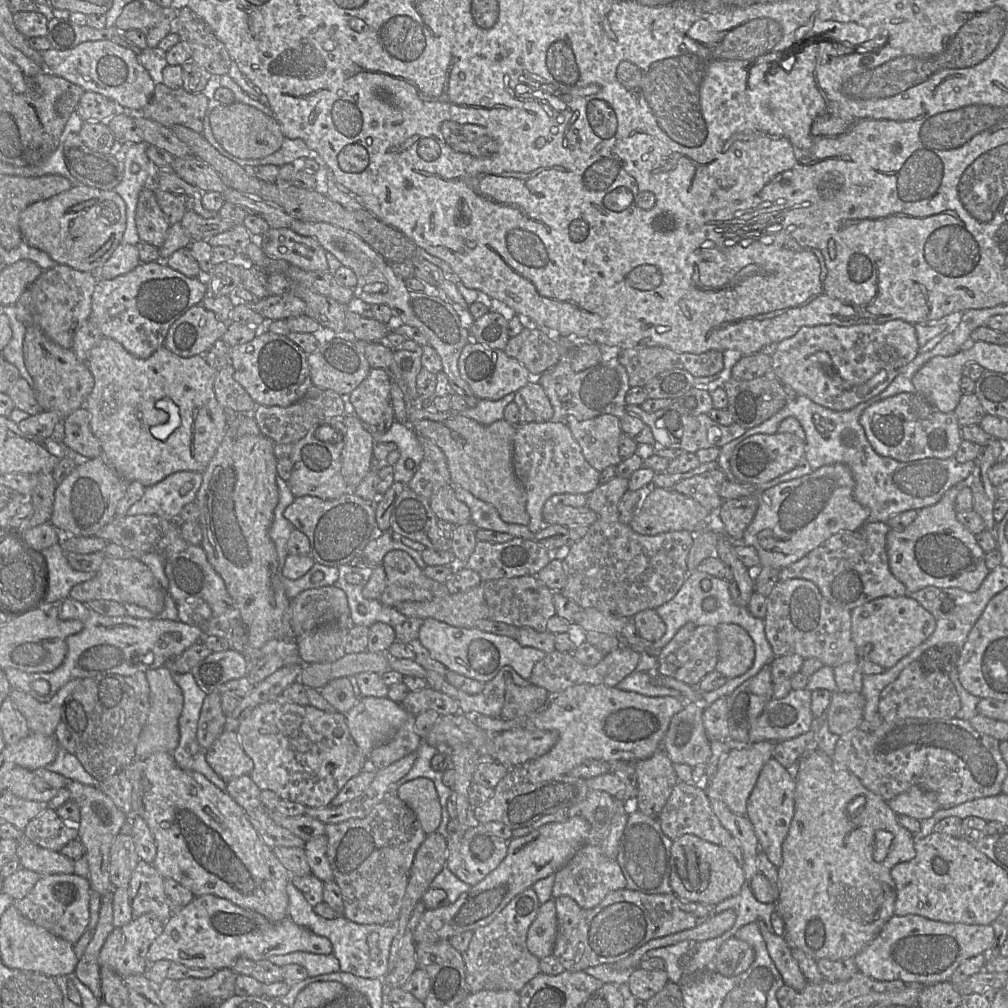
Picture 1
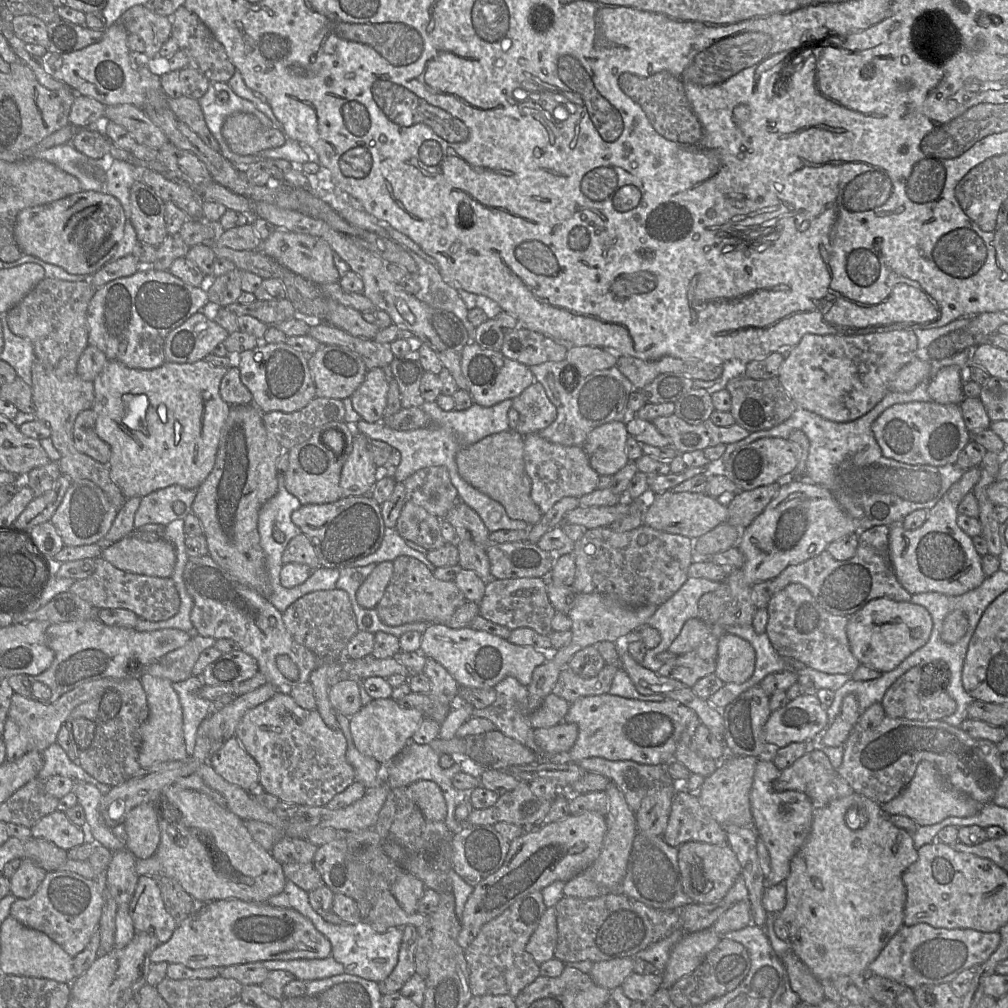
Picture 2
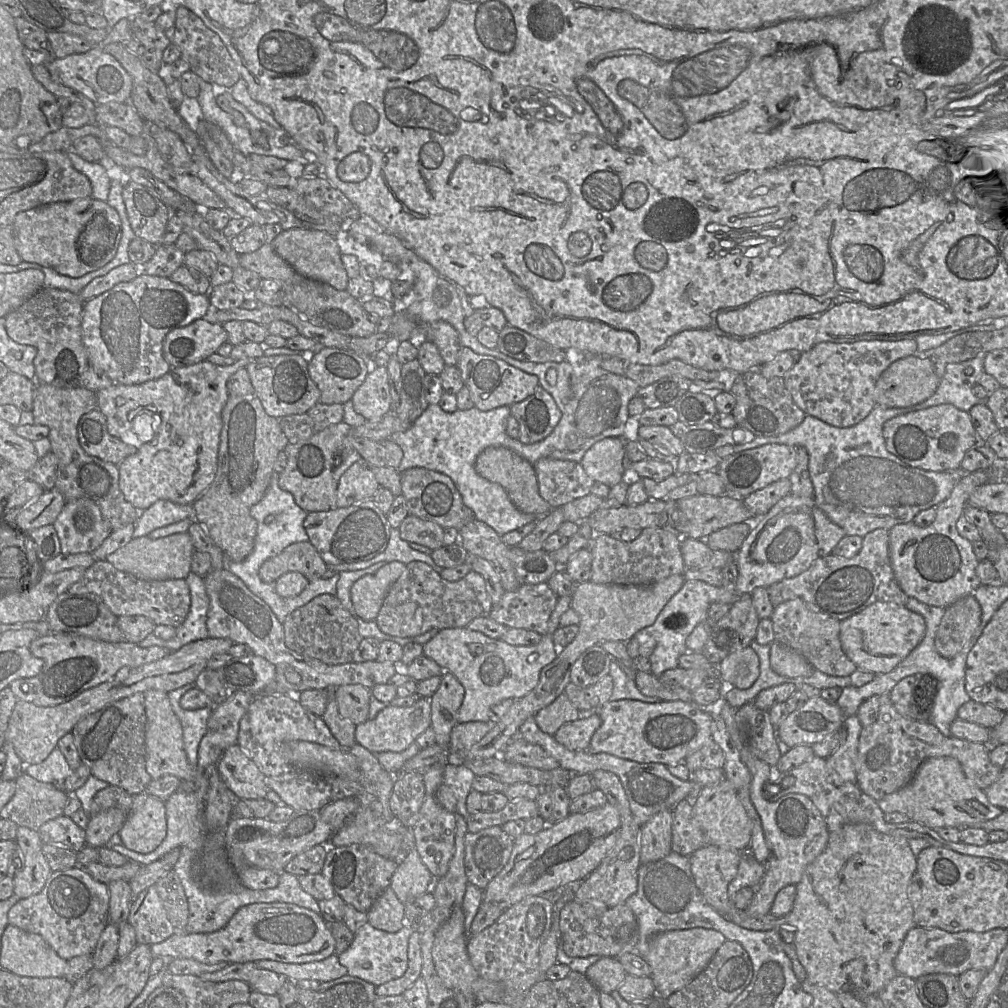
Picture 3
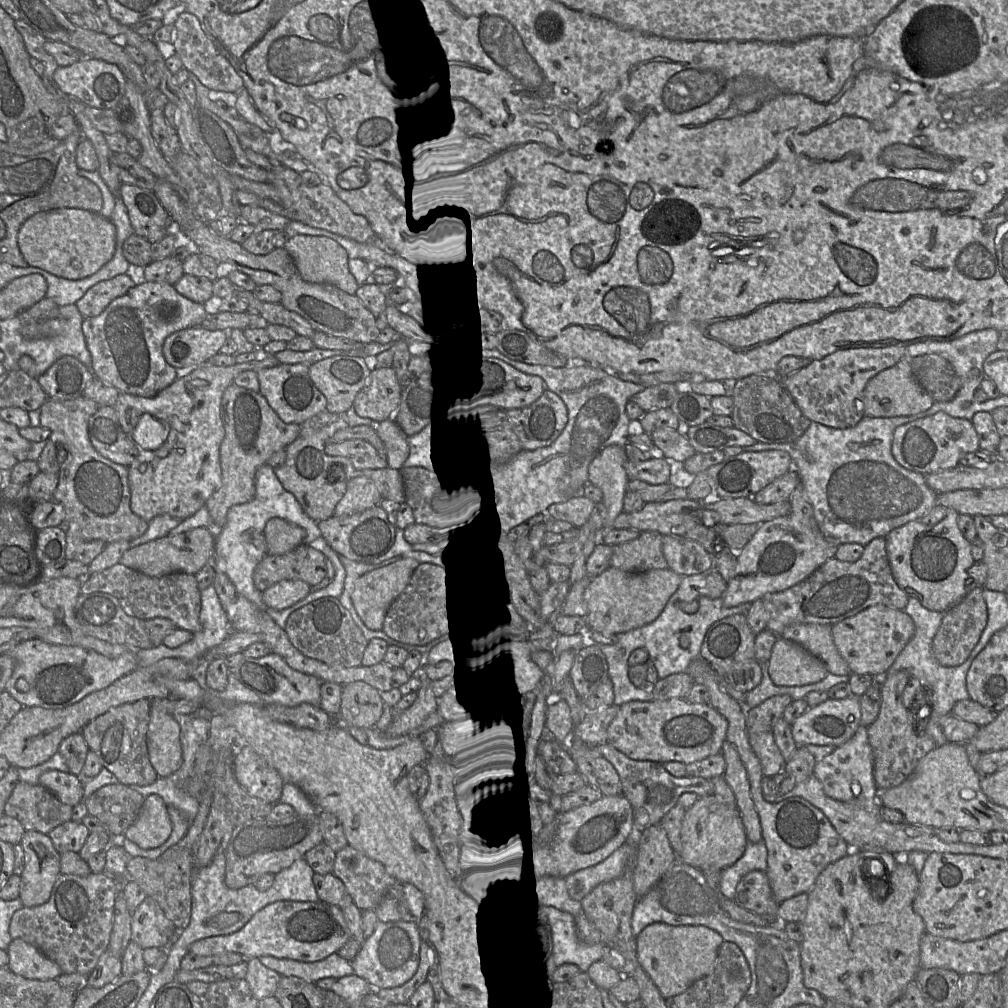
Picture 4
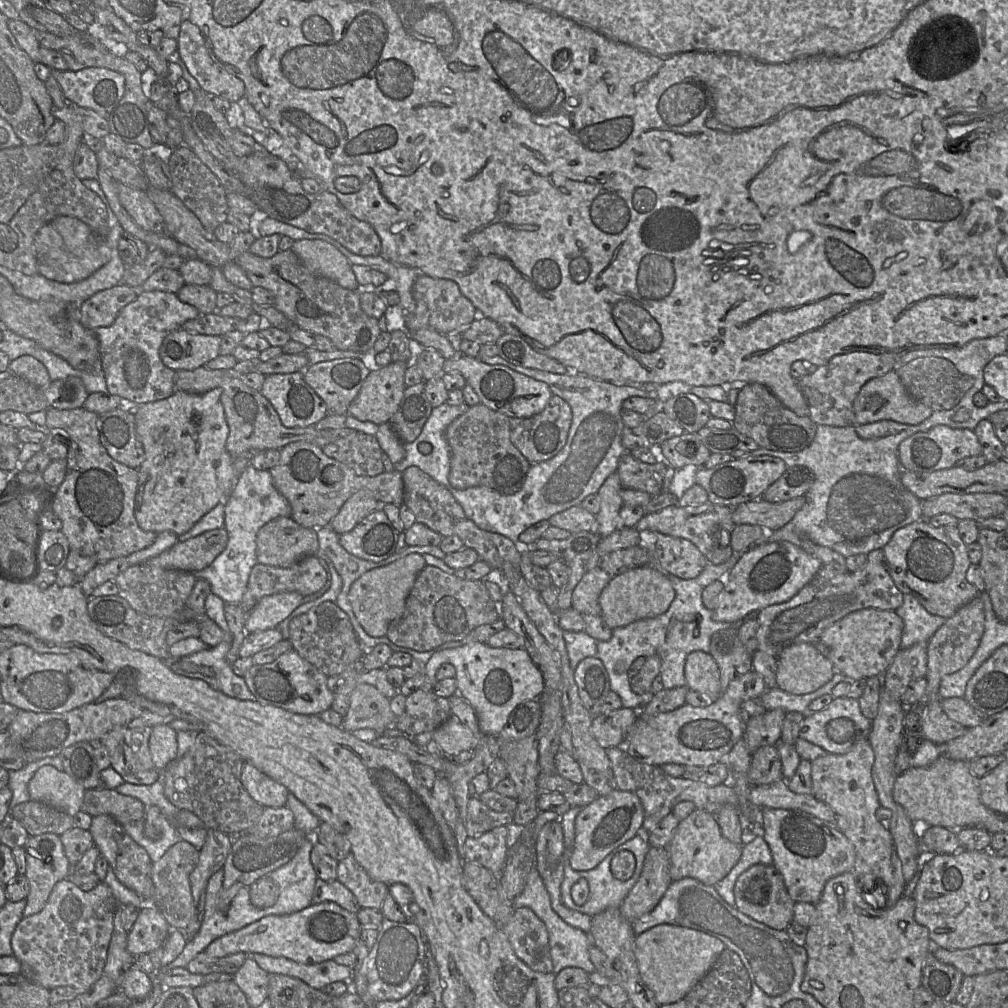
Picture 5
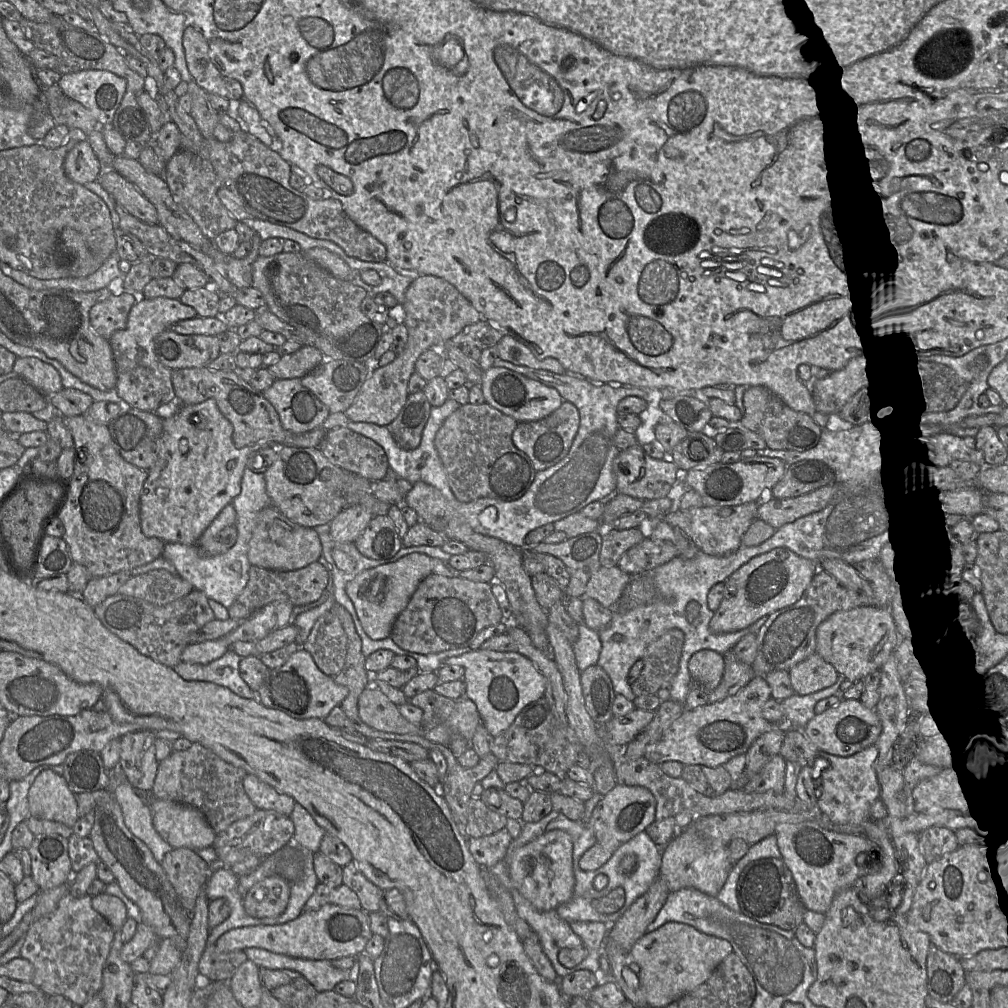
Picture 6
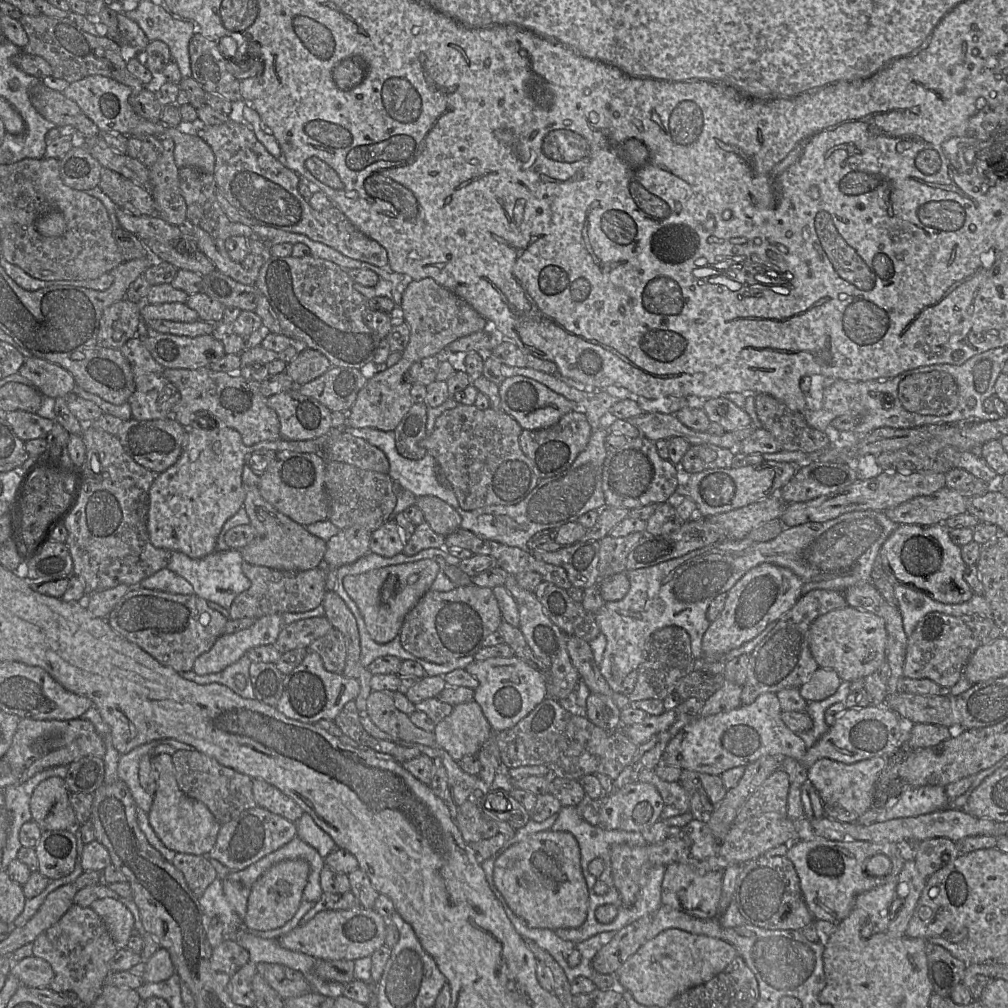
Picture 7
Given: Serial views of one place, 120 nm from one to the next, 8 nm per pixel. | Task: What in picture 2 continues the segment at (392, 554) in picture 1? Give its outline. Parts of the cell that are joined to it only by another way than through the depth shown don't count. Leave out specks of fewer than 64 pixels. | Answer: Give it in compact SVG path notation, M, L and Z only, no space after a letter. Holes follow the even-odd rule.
M399 556L393 561L393 574L383 597L375 607L380 620L392 627L407 623L447 623L468 600L454 581L441 581L419 560Z

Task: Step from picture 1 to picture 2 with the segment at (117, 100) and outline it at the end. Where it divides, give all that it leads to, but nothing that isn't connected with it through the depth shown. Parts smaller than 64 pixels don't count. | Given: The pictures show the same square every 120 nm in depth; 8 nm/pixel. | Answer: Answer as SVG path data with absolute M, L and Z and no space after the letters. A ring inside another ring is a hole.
M115 22L104 29L102 38L91 45L70 53L50 53L44 56L49 74L65 83L77 95L88 96L105 106L132 104L137 107L145 102L145 90L137 71L131 62L127 45L128 32L121 23Z

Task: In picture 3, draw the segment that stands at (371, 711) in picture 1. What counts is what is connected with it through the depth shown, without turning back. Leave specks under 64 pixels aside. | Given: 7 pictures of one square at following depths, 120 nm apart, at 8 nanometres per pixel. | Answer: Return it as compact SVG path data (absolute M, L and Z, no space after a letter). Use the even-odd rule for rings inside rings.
M421 697L408 707L386 705L375 718L356 725L356 743L372 753L401 752L415 743L416 738L431 726L431 700Z

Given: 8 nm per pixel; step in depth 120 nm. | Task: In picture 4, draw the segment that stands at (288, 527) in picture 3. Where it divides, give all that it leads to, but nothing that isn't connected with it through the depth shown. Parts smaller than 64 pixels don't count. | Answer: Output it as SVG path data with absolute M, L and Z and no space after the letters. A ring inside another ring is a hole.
M264 464L260 466L255 474L255 495L253 499L249 502L232 506L227 512L225 525L218 529L219 533L216 536L213 555L213 568L215 569L216 567L218 570L224 572L235 586L238 595L245 597L261 610L266 611L282 629L285 628L289 615L295 610L323 597L338 598L341 595L345 579L345 569L339 559L339 555L329 546L326 540L321 537L317 521L310 518L304 512L294 495L283 488L274 469L270 465ZM273 517L282 518L302 527L306 532L303 544L309 545L324 554L324 556L330 560L334 568L334 578L329 585L318 591L310 592L305 598L283 610L276 610L266 606L262 599L263 592L258 590L253 582L255 567L268 555L264 528L267 521Z

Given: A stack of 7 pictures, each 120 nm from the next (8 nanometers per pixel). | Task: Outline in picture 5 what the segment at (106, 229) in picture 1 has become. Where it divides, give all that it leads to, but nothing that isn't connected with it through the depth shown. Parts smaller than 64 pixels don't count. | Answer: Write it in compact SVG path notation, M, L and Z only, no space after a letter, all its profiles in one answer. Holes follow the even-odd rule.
M58 216L38 230L34 237L38 273L60 283L79 282L105 265L111 259L111 249L105 238L95 234L81 220Z

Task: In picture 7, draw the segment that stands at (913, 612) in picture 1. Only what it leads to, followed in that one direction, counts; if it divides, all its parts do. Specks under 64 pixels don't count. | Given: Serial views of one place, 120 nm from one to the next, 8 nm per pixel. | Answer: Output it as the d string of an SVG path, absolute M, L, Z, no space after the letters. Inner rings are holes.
M847 605L815 619L808 641L818 667L834 670L842 681L853 682L872 675L886 660L888 634L881 617Z

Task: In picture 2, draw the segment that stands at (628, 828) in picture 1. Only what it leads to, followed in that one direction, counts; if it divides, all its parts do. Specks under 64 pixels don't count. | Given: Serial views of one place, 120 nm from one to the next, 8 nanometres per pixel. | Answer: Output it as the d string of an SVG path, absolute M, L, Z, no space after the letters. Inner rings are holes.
M641 831L634 837L620 891L657 909L674 909L692 903L681 886L678 848L668 845L661 836Z

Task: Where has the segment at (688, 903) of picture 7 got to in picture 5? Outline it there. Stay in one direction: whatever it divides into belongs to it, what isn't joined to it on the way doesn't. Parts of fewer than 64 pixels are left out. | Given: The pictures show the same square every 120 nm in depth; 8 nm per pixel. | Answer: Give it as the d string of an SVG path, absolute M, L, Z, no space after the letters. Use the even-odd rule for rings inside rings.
M694 809L680 821L666 849L672 881L689 877L709 886L714 886L727 876L742 854L741 845L730 842L722 835L715 815L700 809Z

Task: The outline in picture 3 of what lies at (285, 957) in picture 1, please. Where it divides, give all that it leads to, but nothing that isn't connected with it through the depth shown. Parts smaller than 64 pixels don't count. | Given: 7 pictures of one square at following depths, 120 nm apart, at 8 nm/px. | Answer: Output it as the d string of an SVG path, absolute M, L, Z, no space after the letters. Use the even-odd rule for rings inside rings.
M336 953L326 959L308 963L286 963L275 960L259 960L255 962L257 968L283 974L292 981L318 980L328 982L348 973L347 968L340 964Z

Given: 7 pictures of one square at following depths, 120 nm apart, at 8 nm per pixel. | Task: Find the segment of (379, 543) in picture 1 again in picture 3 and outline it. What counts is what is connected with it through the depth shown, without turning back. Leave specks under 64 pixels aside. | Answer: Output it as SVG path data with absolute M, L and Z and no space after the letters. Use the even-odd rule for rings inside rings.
M392 528L390 531L389 542L385 551L374 558L366 561L361 561L352 564L340 564L340 565L327 565L327 571L344 572L344 571L356 571L369 568L379 562L393 562L398 561L404 564L408 564L414 561L420 561L431 566L436 572L440 572L444 569L438 566L430 555L414 550L409 546L409 543L403 540L400 536L399 529Z

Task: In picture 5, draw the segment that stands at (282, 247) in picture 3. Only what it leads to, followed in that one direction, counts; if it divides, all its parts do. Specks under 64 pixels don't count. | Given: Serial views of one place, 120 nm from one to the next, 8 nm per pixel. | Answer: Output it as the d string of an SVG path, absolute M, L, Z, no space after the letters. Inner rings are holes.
M318 239L296 240L290 250L310 272L328 278L349 290L362 289L352 271L352 264L328 242Z

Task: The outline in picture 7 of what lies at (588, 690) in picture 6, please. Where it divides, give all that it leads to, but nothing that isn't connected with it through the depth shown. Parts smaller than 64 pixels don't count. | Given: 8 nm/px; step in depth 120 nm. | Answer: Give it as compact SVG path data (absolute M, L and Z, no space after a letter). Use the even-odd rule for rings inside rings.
M591 693L586 700L586 717L596 726L612 731L620 728L620 709L605 695Z

